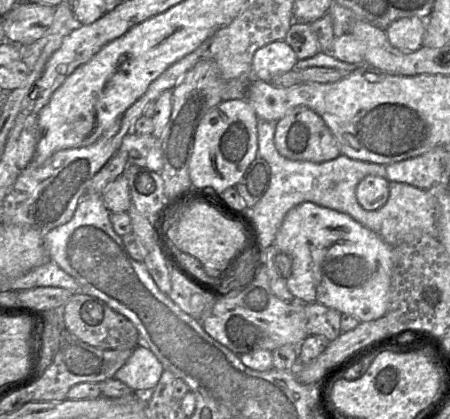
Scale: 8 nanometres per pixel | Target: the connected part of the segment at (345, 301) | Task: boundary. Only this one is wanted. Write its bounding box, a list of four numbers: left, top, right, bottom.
[273,202,393,322]

